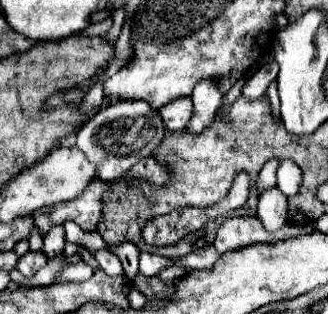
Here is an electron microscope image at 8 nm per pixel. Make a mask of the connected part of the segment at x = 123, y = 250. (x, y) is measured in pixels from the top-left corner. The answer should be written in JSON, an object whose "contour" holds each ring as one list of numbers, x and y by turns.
{"contour":[[120,243,120,245,108,245,108,251,116,255,124,267,124,275,134,281,134,275,138,271,138,247,134,243]]}

